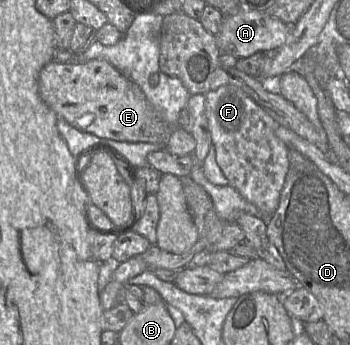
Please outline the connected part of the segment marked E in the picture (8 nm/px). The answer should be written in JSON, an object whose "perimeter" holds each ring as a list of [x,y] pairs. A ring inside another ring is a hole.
{"perimeter":[[[92,59],[67,63],[51,61],[40,71],[38,90],[41,99],[57,114],[58,118],[65,119],[71,126],[80,131],[116,141],[154,143],[161,145],[164,150],[177,156],[191,155],[196,148],[196,141],[189,132],[180,126],[168,127],[142,89],[106,60]]]}

